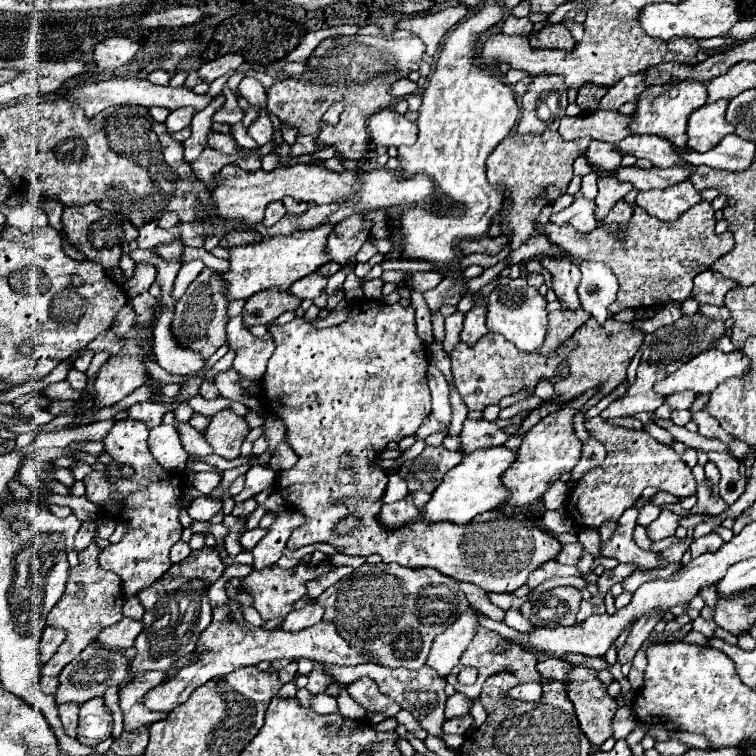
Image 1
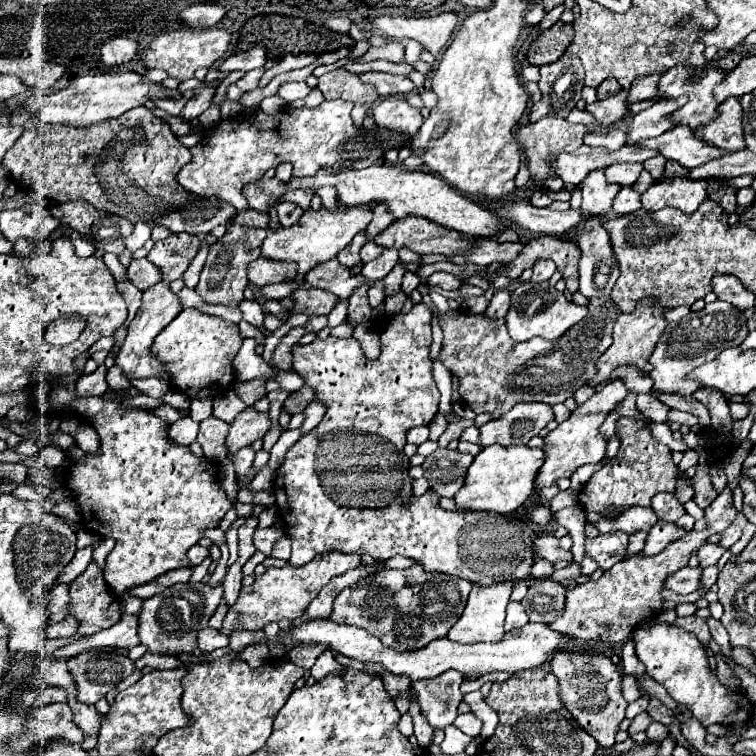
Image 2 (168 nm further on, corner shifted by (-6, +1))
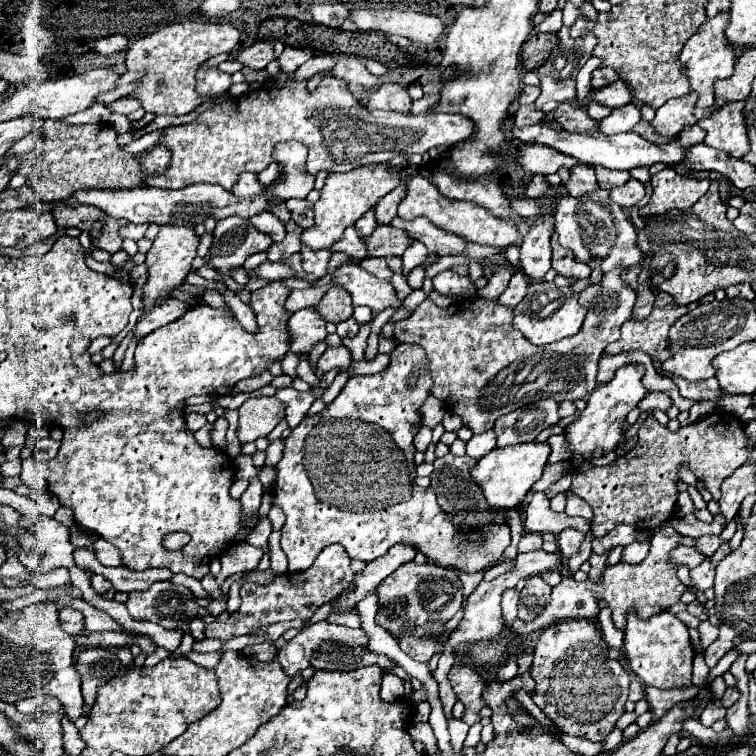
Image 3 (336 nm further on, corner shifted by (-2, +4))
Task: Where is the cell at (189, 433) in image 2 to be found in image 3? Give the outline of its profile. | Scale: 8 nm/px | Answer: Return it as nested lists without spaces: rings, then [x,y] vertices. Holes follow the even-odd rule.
[[[187,414],[187,416],[185,416],[185,428],[187,428],[189,432],[197,432],[197,430],[203,428],[205,424],[207,424],[207,420],[205,420],[203,414]]]

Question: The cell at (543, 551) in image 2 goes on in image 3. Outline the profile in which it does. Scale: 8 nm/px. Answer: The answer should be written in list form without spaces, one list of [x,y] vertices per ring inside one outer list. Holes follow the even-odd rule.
[[[529,532],[525,538],[521,538],[519,542],[519,552],[533,552],[533,550],[541,550],[543,548],[543,538],[541,534],[533,534]]]

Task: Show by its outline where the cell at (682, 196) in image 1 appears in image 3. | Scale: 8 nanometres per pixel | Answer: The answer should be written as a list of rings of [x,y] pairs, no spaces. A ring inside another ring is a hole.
[[[665,168],[659,174],[651,176],[651,186],[653,194],[647,206],[639,210],[641,216],[663,214],[673,208],[689,210],[709,190],[709,180],[691,180],[679,176],[673,168]]]

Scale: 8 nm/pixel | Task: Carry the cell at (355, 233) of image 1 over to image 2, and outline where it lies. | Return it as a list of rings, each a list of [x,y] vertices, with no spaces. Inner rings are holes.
[[[377,203],[373,207],[373,219],[371,219],[369,227],[367,227],[367,239],[373,239],[381,231],[385,231],[393,221],[395,221],[395,217],[387,211],[387,207],[383,207],[383,203]]]

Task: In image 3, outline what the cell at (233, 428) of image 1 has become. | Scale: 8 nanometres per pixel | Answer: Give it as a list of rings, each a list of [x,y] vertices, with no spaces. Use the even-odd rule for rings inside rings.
[[[247,398],[239,408],[237,438],[241,444],[267,436],[285,418],[285,406],[275,398]]]

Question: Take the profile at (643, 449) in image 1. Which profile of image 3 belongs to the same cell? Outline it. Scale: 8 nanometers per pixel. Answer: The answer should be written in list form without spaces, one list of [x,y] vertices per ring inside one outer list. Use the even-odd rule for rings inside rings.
[[[713,412],[713,414],[705,416],[699,422],[687,424],[687,426],[671,432],[669,428],[661,426],[657,420],[653,420],[651,416],[647,416],[641,422],[641,426],[639,426],[637,444],[627,454],[619,456],[613,464],[595,466],[595,468],[591,468],[587,472],[581,472],[581,474],[573,476],[571,490],[577,496],[581,496],[593,508],[593,534],[599,538],[599,536],[607,534],[609,530],[613,530],[617,524],[633,524],[639,530],[655,530],[661,524],[665,524],[673,516],[673,508],[675,508],[675,502],[677,502],[677,494],[679,492],[677,492],[675,482],[679,480],[677,464],[681,464],[681,462],[687,462],[689,464],[689,468],[695,472],[697,479],[705,483],[705,487],[711,492],[713,500],[717,500],[721,496],[721,492],[719,492],[721,482],[735,468],[739,468],[747,460],[747,446],[745,446],[747,436],[743,432],[743,426],[745,424],[737,416],[733,416],[729,412]]]

